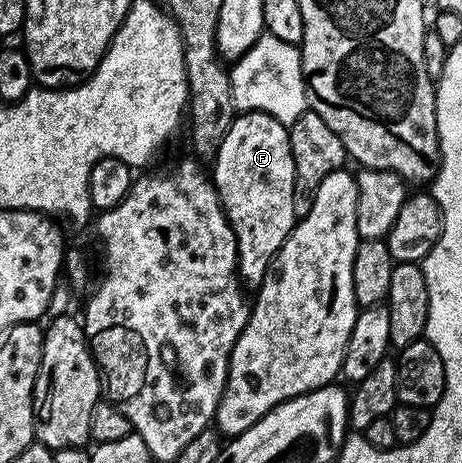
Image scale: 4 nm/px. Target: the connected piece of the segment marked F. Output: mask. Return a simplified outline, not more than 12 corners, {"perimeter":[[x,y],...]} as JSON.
{"perimeter":[[239,112],[212,162],[243,286],[296,224],[289,128]]}

